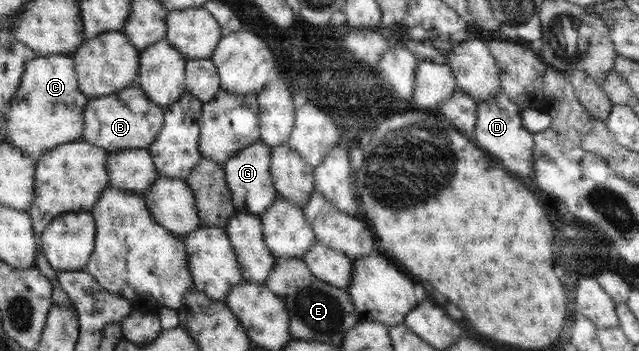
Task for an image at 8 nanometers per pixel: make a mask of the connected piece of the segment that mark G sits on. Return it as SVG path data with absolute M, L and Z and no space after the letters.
M258 139L242 148L224 164L227 186L237 212L260 216L279 197L271 178L270 160L271 148Z

